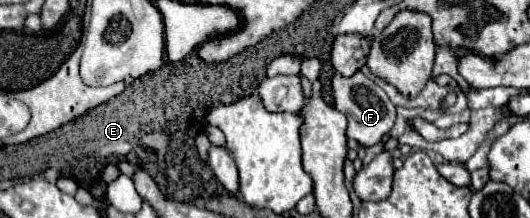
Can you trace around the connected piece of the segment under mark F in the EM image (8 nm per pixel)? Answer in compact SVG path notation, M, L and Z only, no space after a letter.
M356 72L350 78L344 78L340 74L334 74L332 78L332 96L334 96L334 106L348 118L348 138L358 140L362 146L374 146L380 142L384 134L390 132L396 120L396 108L386 96L386 92L374 84L368 76L362 72Z

